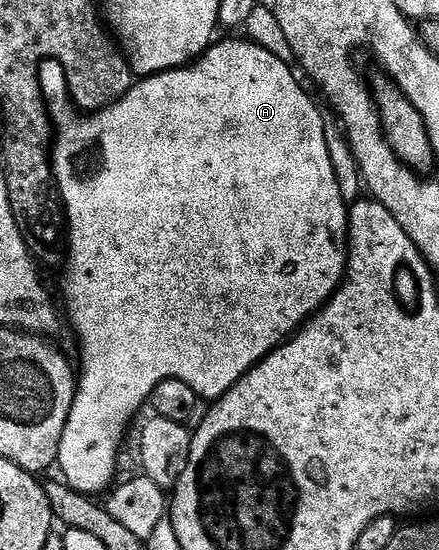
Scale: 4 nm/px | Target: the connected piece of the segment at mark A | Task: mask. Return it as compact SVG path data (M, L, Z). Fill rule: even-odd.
M230 36L227 42L221 42L221 40L215 41L205 54L179 69L165 70L162 74L151 74L143 77L141 80L135 81L134 85L130 87L130 91L120 101L113 102L111 106L106 106L100 111L87 113L85 116L76 109L67 91L66 73L62 65L56 60L47 58L45 62L41 62L38 66L38 83L42 89L42 96L46 99L53 129L56 131L52 138L52 165L56 189L62 199L62 205L66 212L68 246L70 242L70 263L67 264L66 275L62 278L62 298L66 301L64 314L65 317L66 314L70 317L70 326L74 329L75 336L78 337L78 350L82 353L82 374L80 370L76 378L74 403L68 412L68 420L64 424L64 436L60 440L60 452L58 453L56 466L57 469L62 469L63 475L61 474L61 477L66 485L71 490L75 490L77 494L98 496L96 494L100 493L101 490L106 492L111 489L114 482L112 481L114 478L114 465L118 462L118 449L122 446L122 436L126 432L126 425L129 424L132 414L136 413L144 404L149 403L150 393L154 391L156 384L160 384L169 378L175 378L176 380L184 380L184 384L188 384L188 388L196 391L199 399L217 400L223 398L257 362L261 362L267 354L271 354L283 342L287 341L291 335L301 330L305 326L306 321L314 317L321 310L325 302L338 291L339 286L342 285L343 278L346 277L346 257L350 254L350 212L346 197L340 192L340 184L336 180L336 172L332 168L332 156L328 156L328 140L324 140L322 110L320 106L317 106L306 95L305 88L298 83L299 75L297 73L294 75L290 71L292 69L291 63L284 60L276 60L276 56L272 56L272 52L264 52L264 48L260 48L245 37L234 37L238 36Z

